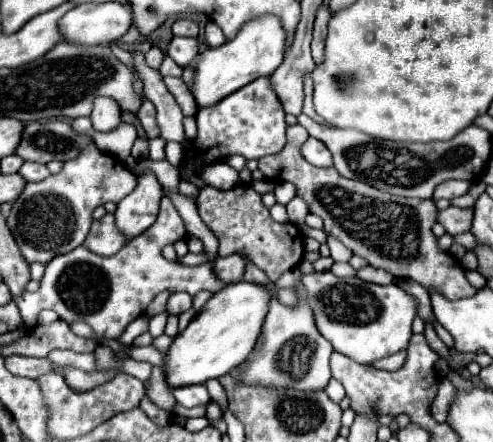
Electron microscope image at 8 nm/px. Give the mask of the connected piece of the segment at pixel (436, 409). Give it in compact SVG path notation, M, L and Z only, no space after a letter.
M441 378L437 396L431 404L431 416L437 418L437 422L445 422L447 410L449 410L449 404L451 404L453 396L455 396L455 386L449 382L449 378Z

